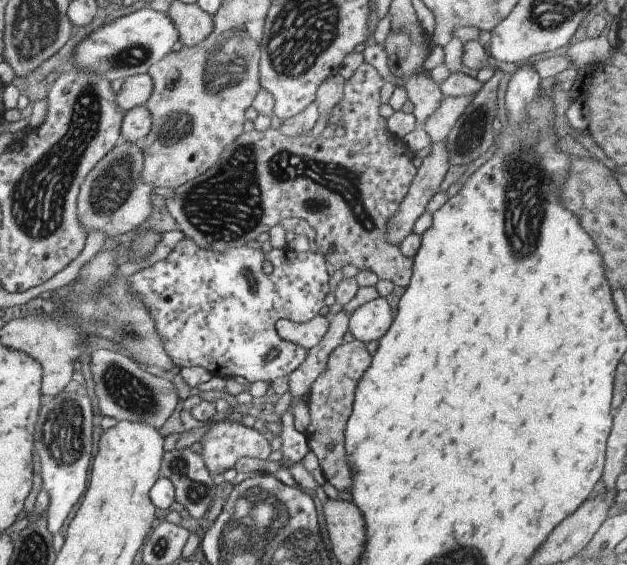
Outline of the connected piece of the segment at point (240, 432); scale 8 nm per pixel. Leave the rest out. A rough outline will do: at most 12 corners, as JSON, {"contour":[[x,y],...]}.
{"contour":[[241,423],[208,426],[198,442],[210,476],[238,458],[264,460],[269,438]]}

